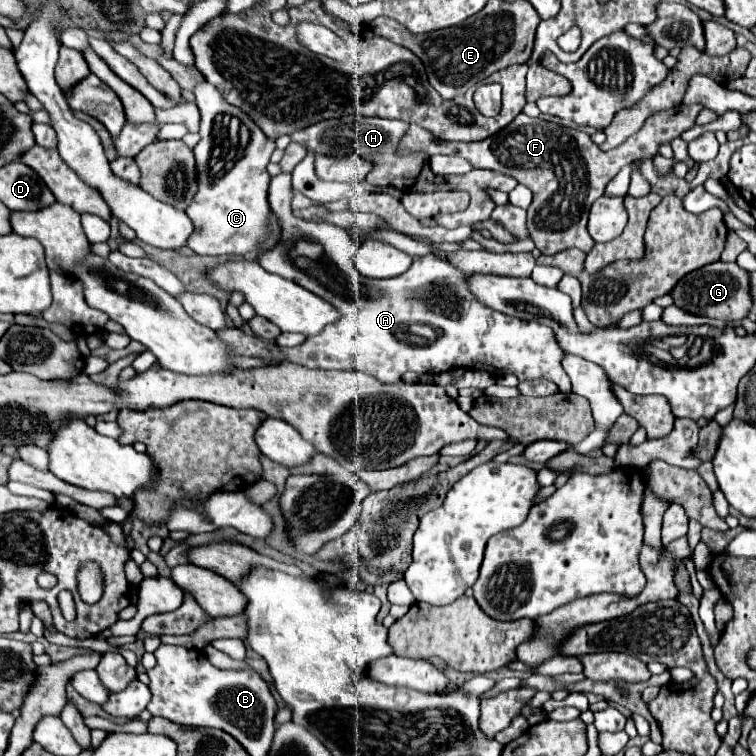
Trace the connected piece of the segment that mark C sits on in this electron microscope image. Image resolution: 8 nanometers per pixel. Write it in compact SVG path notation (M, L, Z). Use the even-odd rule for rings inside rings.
M201 82L193 94L201 112L201 140L193 148L197 160L197 194L185 212L193 220L195 230L187 246L201 256L243 256L259 252L269 236L271 208L267 190L271 178L267 164L275 142L265 138L245 112L229 106L209 82Z

